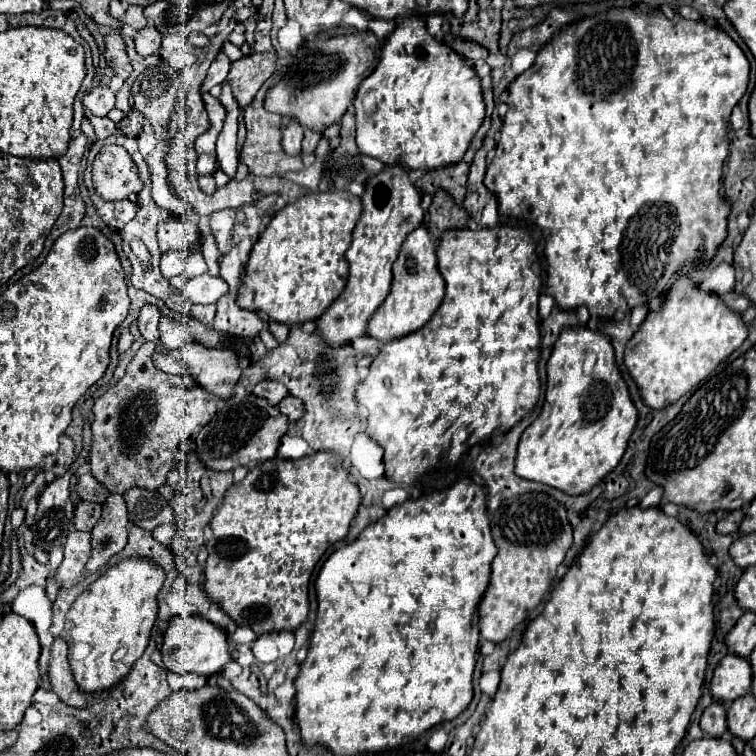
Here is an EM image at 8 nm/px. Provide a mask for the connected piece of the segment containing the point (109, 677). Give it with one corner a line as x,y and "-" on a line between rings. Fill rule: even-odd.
119,560
111,568
105,570
89,588
73,602
67,612
63,638
69,646
69,662
73,666
73,676
83,692
103,692
121,682
129,672
137,658
141,658
147,648
151,628
157,620
157,594
163,588
165,572
153,564
153,560

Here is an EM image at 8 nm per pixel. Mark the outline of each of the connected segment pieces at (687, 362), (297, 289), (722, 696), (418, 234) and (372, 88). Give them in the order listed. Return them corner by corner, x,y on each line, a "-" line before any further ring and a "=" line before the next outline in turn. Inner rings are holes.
679,276
665,292
661,310
649,312
627,342
625,366
639,386
643,402
651,408
665,408
711,376
745,338
747,326
741,314
731,310
715,292
703,290
689,276
=
343,190
311,192
287,204
255,242
237,304
259,314
265,312
287,326
319,320
347,284
345,252
351,246
351,232
359,214
361,200
=
729,652
713,672
711,694
723,704
731,704
733,700
749,694
751,678
753,670
749,668
749,660
=
425,226
415,228
403,242
399,256
393,264
393,286
383,304
377,308
377,312
371,316
367,334
377,338
381,344
387,344
391,340
399,340
403,336
409,336
423,328
433,312
439,308
445,292
445,280
437,268
435,258
435,242
431,240
=
411,16
409,22
401,22
381,48
381,60
375,72
363,80
355,98
357,118
357,146
363,154
381,160
383,164
399,162
403,168
443,168
459,162
469,148
475,132
485,118
485,102
481,92
481,80
475,70
445,42
437,42
429,32
421,16

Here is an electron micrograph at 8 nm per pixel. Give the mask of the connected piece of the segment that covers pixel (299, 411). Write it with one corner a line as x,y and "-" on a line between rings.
285,396
281,400
281,404
279,404
279,410
283,414
287,414
291,422
297,422
305,412
305,404
301,404
301,400
297,400
295,396

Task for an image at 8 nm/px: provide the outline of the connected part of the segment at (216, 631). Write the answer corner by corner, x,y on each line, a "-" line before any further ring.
175,616
169,628
165,630
161,654
163,654
163,664
167,670
177,672
177,674
193,672
193,674
201,674
207,678
221,674
223,668
229,662
233,662
227,634
219,626
207,622
201,616

